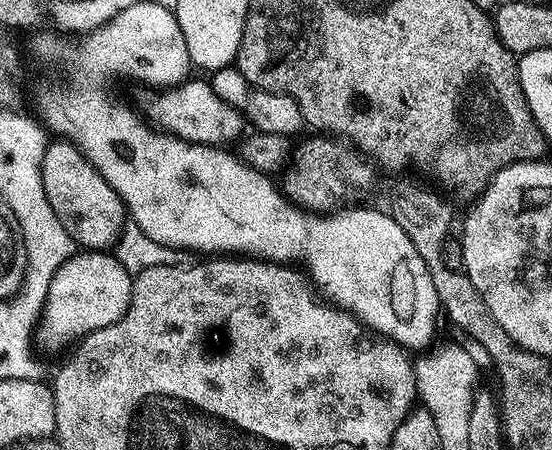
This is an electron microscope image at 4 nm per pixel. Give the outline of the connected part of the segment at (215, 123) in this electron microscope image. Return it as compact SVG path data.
M186 79L180 85L165 87L156 92L159 94L145 105L144 112L148 120L159 129L174 133L185 141L194 141L196 145L229 147L232 141L240 142L247 129L244 113L221 99L208 80L193 80Z

